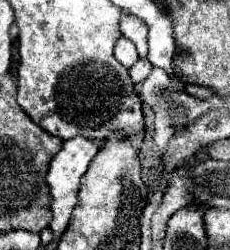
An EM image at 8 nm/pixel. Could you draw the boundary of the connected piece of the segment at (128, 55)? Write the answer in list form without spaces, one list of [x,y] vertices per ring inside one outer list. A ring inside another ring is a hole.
[[[120,36],[120,40],[116,42],[114,54],[116,54],[116,60],[126,68],[130,68],[138,60],[138,52],[136,52],[134,44],[130,44],[130,40],[126,40],[124,36]]]

